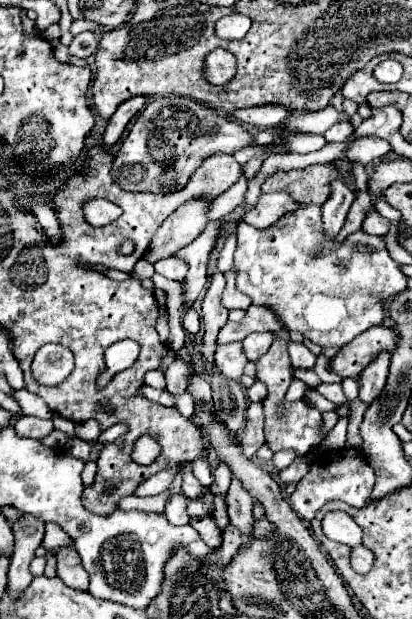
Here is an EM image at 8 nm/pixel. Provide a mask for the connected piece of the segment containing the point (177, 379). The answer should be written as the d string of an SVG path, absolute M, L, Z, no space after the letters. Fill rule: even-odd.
M178 358L168 366L168 370L164 372L166 374L166 390L170 394L184 394L186 388L188 388L188 378L192 374L192 368L182 364Z

